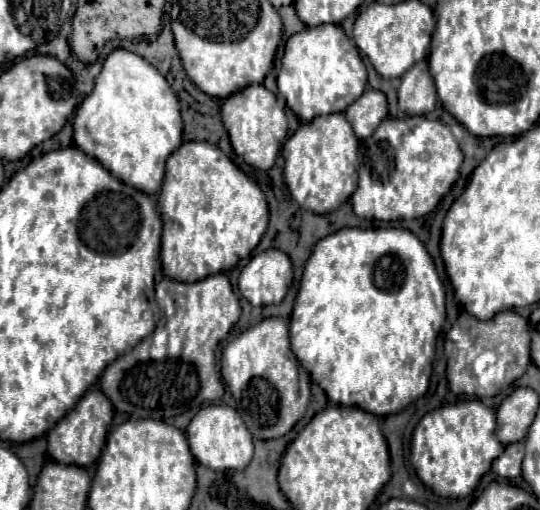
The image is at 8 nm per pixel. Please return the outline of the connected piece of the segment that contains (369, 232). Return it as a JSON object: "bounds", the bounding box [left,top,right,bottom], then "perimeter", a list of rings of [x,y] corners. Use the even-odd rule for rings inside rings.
{"bounds":[289,227,445,417],"perimeter":[[[387,227],[387,228],[344,228],[325,239],[321,239],[311,257],[305,263],[301,287],[295,299],[291,323],[289,323],[289,333],[291,333],[291,349],[301,361],[301,365],[309,371],[311,379],[327,393],[327,397],[337,403],[337,405],[353,405],[359,409],[365,409],[373,415],[385,417],[391,413],[399,413],[405,409],[409,403],[415,399],[423,397],[427,387],[429,387],[429,377],[431,377],[431,365],[435,357],[435,341],[443,327],[445,321],[445,289],[439,281],[439,275],[435,271],[433,259],[427,253],[425,245],[409,231],[409,229]]]}

